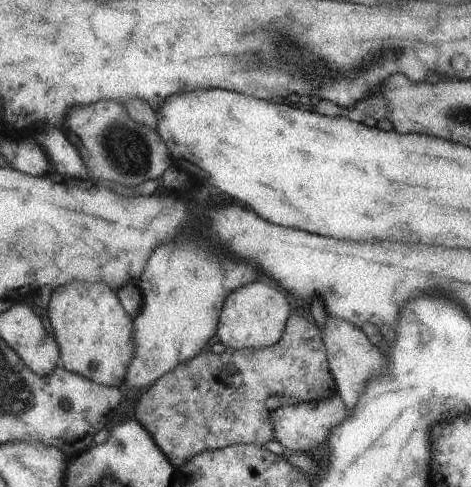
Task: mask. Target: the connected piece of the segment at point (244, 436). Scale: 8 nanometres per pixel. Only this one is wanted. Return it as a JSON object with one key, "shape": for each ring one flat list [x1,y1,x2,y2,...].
{"shape":[[290,315,284,327,283,335,272,346,255,349,231,349,226,347,220,354,210,352,200,352,196,357,180,363,180,367,176,367,176,371,170,371,168,375,164,375,164,379,158,379,156,383,152,383,152,387,148,387,144,393,135,394,136,405,134,417,144,429,151,435,155,441,156,447,163,452,172,464,177,468,184,465,188,460,195,457,202,450,220,449,223,445,229,444,250,444,264,447,264,443,273,440,273,430,268,420,268,413,264,409,264,399,272,393,272,395,284,395,284,397,292,397,296,401,312,401,312,399,329,399,336,393,336,385,334,385,334,376,331,374,330,364,327,360,327,355,324,355,324,347,322,347,322,339,320,339,320,330,317,325,308,323,304,317,298,315]]}

